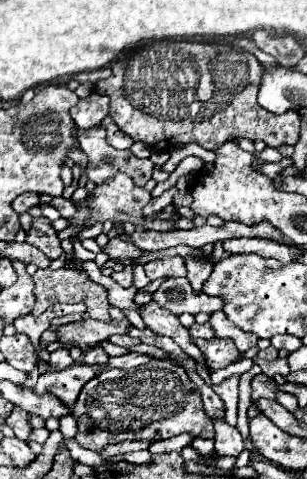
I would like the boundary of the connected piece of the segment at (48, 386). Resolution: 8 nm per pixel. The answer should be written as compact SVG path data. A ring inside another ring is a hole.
M74 364L74 366L66 368L66 370L40 374L34 392L40 392L40 394L50 392L50 394L62 398L62 402L66 402L66 406L74 406L82 386L90 378L96 378L96 370L92 366Z

